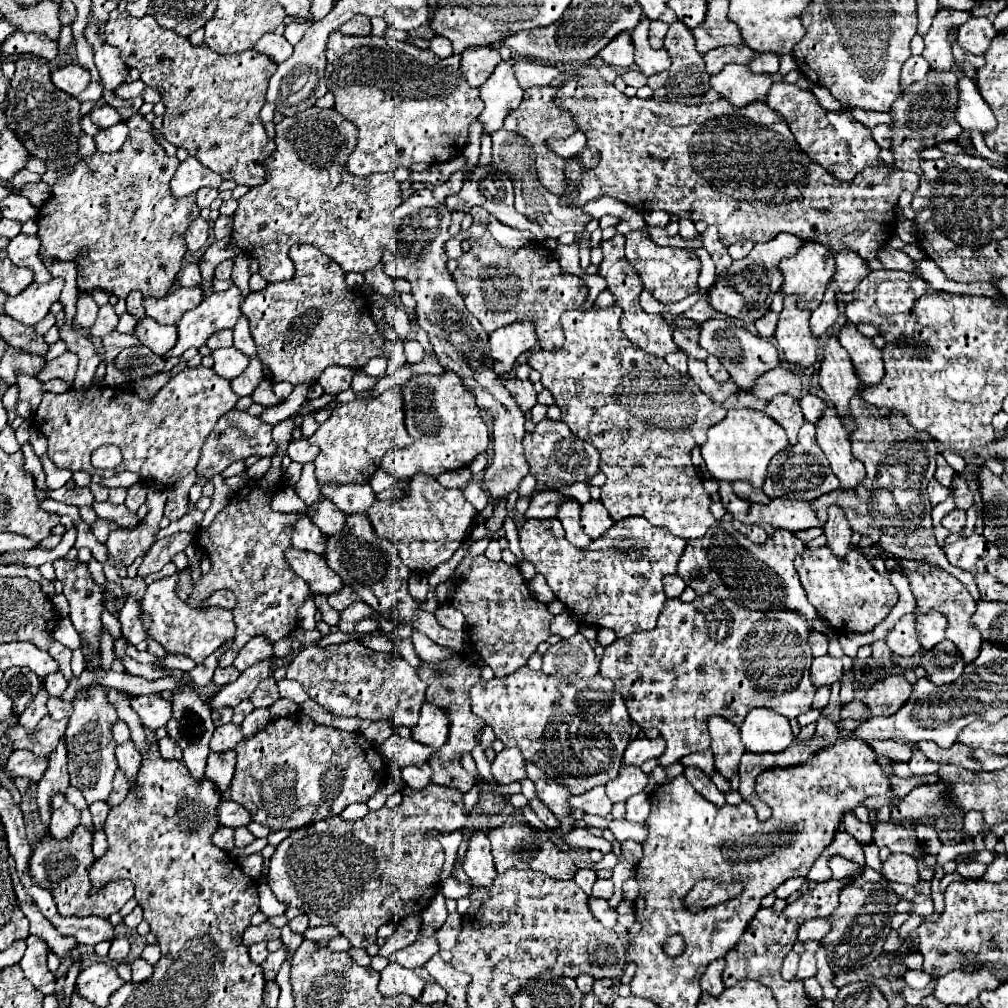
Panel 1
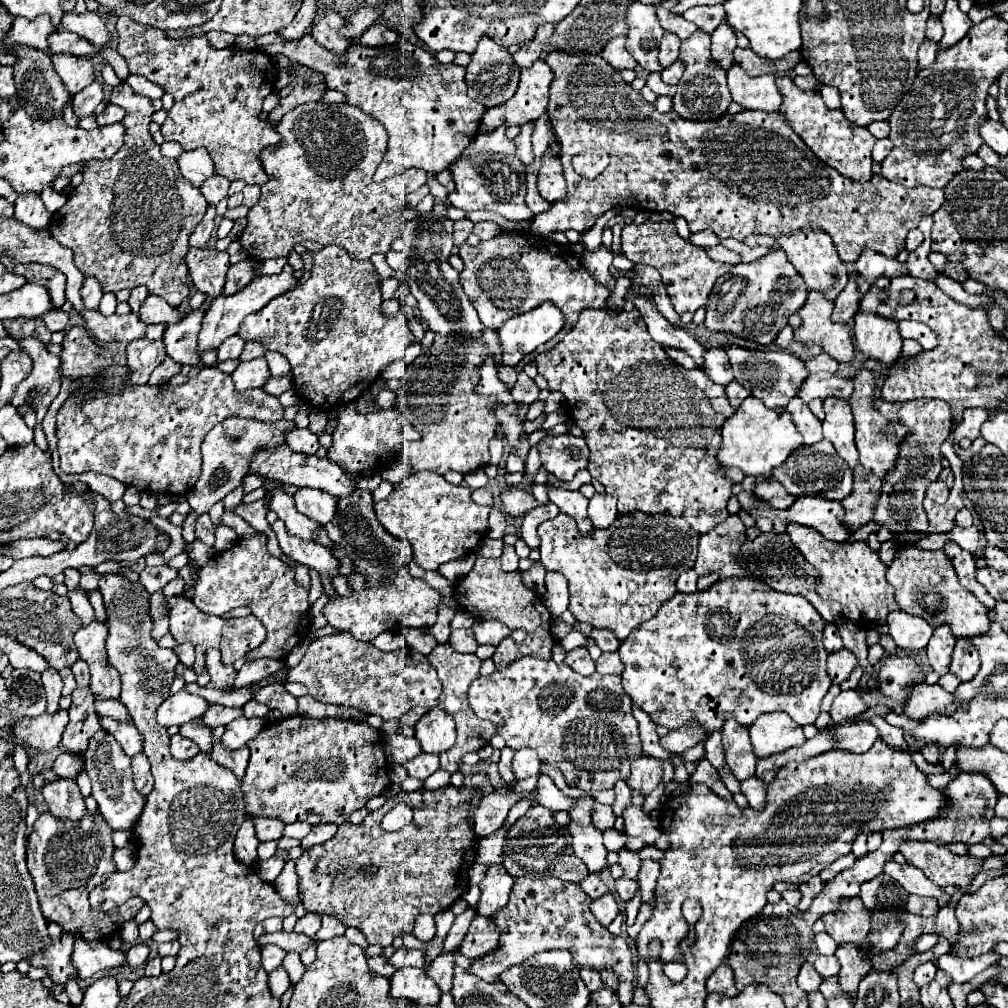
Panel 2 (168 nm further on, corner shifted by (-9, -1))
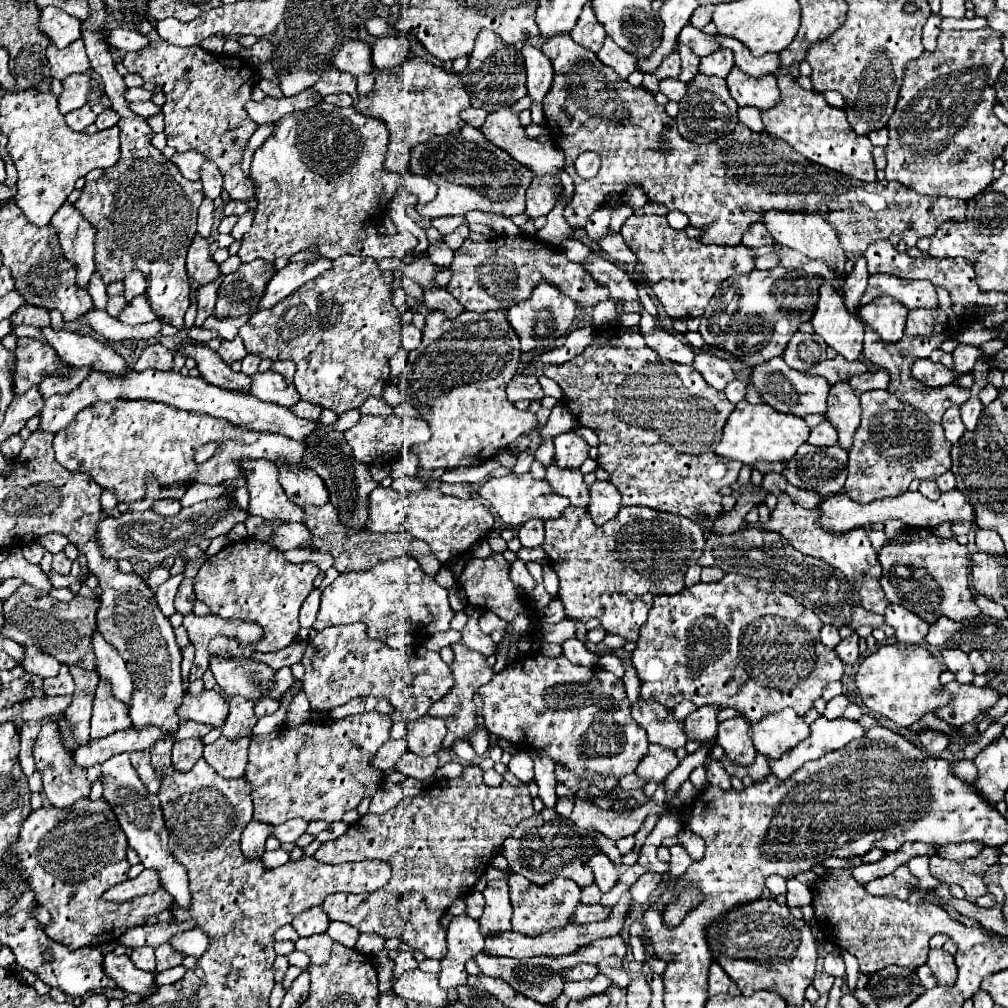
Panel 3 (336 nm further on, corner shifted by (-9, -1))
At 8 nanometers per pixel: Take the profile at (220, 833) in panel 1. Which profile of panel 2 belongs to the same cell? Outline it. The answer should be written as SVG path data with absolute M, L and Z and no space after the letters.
M245 819L235 839L235 857L245 865L253 865L257 861L257 845L259 841L255 837L253 819Z

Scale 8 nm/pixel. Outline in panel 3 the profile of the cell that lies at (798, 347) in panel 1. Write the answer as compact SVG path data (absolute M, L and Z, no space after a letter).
M829 283L819 287L819 301L817 309L813 311L811 325L815 333L847 361L861 357L863 323L855 319L855 315L847 313L843 297L833 287L829 287Z

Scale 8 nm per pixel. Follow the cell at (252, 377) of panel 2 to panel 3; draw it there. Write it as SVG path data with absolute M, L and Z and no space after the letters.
M257 371L253 377L253 385L251 385L251 395L259 397L261 401L269 401L269 403L277 403L283 407L293 407L301 397L297 393L297 389L293 385L287 385L283 381L283 377L275 371Z

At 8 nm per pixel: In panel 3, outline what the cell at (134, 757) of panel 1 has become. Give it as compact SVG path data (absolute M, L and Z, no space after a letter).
M101 681L93 701L93 717L91 717L91 739L103 739L109 733L129 729L129 707L109 693L109 683Z

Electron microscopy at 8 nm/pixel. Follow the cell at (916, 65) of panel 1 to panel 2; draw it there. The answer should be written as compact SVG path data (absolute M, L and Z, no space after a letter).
M925 39L919 47L919 67L929 67L935 61L935 53L937 53L937 43L931 39Z

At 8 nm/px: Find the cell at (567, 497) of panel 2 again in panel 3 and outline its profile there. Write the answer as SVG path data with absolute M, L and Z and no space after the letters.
M551 463L547 467L547 477L545 477L551 485L551 489L557 495L563 495L571 501L571 507L583 507L587 509L589 505L589 489L583 483L583 475L579 469L569 471L569 469L561 469L555 463Z

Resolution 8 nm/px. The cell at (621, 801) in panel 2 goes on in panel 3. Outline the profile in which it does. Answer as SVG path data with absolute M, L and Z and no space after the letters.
M631 773L631 775L625 775L623 779L619 779L619 789L623 789L623 791L631 791L631 789L641 789L645 783L635 775L635 773Z

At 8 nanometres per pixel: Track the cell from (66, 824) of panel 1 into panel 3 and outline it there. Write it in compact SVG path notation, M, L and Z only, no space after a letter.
M49 721L41 727L41 731L37 735L37 741L35 741L35 747L33 747L33 755L35 755L37 771L43 777L43 791L45 791L45 795L47 795L47 799L53 807L65 809L65 807L73 805L75 801L79 801L83 797L89 797L91 785L87 781L85 769L81 769L73 763L73 753L63 747L63 743L59 739L59 733L57 733L57 725L53 721Z

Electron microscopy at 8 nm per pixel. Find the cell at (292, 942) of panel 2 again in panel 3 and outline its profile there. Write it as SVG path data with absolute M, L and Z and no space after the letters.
M321 933L317 937L301 937L295 943L295 949L307 953L313 965L323 965L329 959L331 945L333 945L333 939L327 933Z

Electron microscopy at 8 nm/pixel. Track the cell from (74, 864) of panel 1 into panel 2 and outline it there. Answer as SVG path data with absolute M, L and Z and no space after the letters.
M87 811L79 821L61 821L51 813L43 813L35 821L27 843L27 867L33 877L43 915L49 921L59 923L63 933L79 933L85 941L111 939L115 933L119 933L121 925L133 919L145 905L143 899L135 897L109 913L91 909L89 893L117 871L113 851L113 829L105 823L99 811Z

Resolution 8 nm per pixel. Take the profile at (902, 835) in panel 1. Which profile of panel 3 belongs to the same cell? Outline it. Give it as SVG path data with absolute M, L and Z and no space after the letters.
M985 847L977 857L971 857L967 861L949 861L945 857L939 857L939 855L933 855L929 857L929 865L931 865L931 875L937 877L939 881L943 883L957 883L963 887L965 895L967 895L967 901L975 903L977 897L981 895L987 895L987 887L983 883L983 873L993 865L997 863L999 859L999 849L989 849Z

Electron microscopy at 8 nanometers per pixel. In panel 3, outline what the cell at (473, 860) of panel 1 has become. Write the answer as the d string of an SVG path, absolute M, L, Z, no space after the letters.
M505 877L489 881L483 889L485 911L479 919L483 935L501 933L511 929L511 903L509 903L509 885Z

